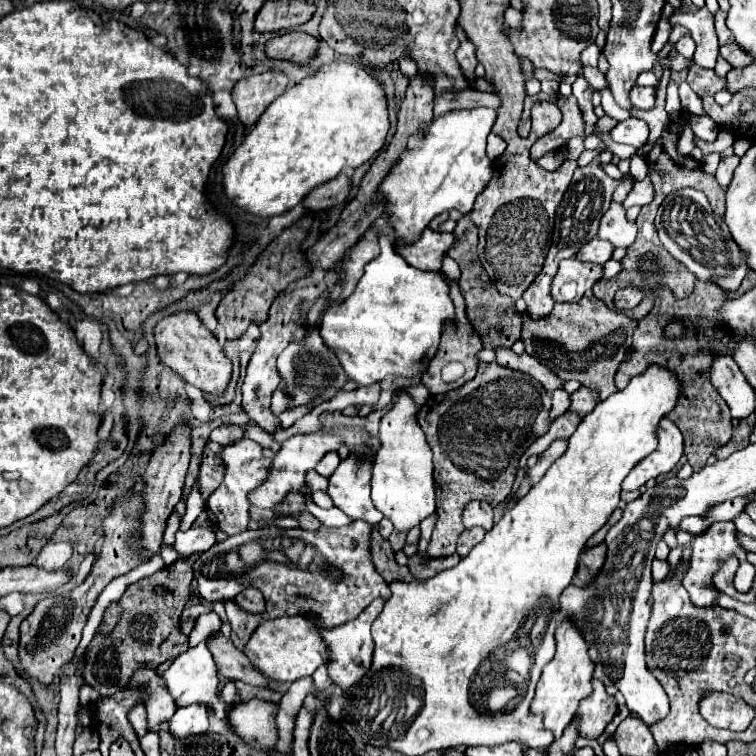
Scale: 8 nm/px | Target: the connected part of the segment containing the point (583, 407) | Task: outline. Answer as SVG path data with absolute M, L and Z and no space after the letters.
M581 387L577 393L571 395L571 407L569 407L569 411L575 411L579 415L587 415L597 405L597 399L599 399L597 391Z

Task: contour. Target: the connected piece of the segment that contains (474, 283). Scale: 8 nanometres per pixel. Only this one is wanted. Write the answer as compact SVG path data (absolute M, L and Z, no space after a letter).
M463 215L457 221L455 227L455 247L449 251L449 257L455 259L461 267L461 279L459 279L459 289L467 301L467 317L473 325L473 329L479 333L483 339L483 347L497 349L497 347L511 347L515 341L521 339L521 313L517 311L515 303L509 297L503 297L497 293L495 285L489 281L485 273L481 273L481 263L477 257L477 227L471 223L469 215Z

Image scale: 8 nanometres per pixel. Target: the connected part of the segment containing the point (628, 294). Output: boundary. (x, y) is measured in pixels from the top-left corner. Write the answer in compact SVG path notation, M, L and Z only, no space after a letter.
M623 287L615 293L613 305L615 309L633 309L637 307L641 301L645 301L647 297L643 295L643 291L639 287Z

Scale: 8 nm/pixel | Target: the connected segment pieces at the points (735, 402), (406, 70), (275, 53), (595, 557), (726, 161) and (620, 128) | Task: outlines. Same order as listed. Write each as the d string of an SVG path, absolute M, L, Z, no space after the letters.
M717 357L713 361L711 383L729 405L733 419L747 419L755 413L755 391L747 385L741 369L731 357Z
M409 55L399 57L399 69L407 79L413 79L413 75L417 75L417 63Z
M289 31L285 35L277 35L267 43L267 55L271 59L291 59L297 63L305 63L313 57L317 39L303 31Z
M599 543L587 551L581 553L581 561L579 561L579 571L573 579L575 585L585 587L587 583L591 583L591 579L595 579L595 575L599 575L603 563L605 563L605 553L607 553L607 545Z
M737 155L723 157L723 159L721 159L719 169L717 169L717 175L715 175L715 179L717 179L719 187L723 187L723 189L727 189L727 187L729 187L731 179L733 179L733 171L735 171L735 167L737 167L737 165L739 165L739 157L737 157Z
M629 117L627 121L621 121L613 131L611 131L613 141L617 143L627 143L633 147L641 147L645 145L647 137L649 137L649 125L643 119L637 117Z

